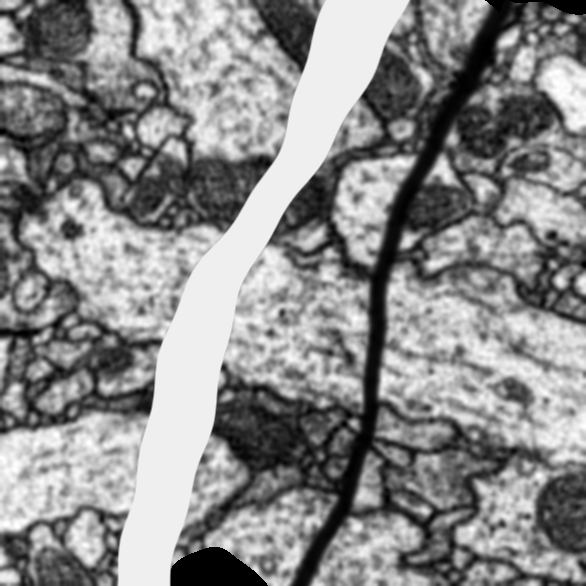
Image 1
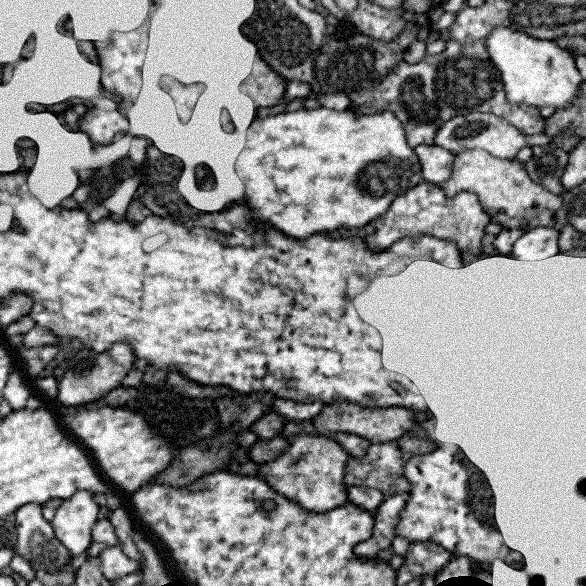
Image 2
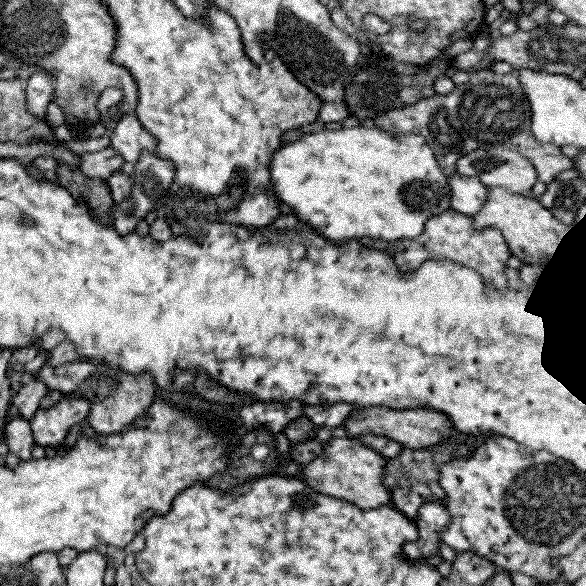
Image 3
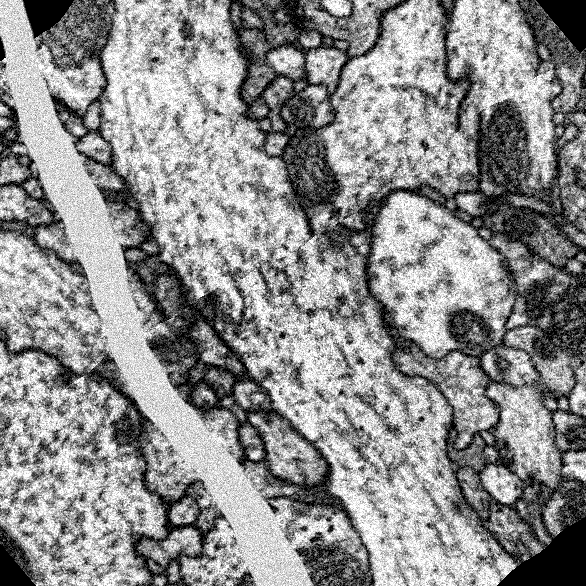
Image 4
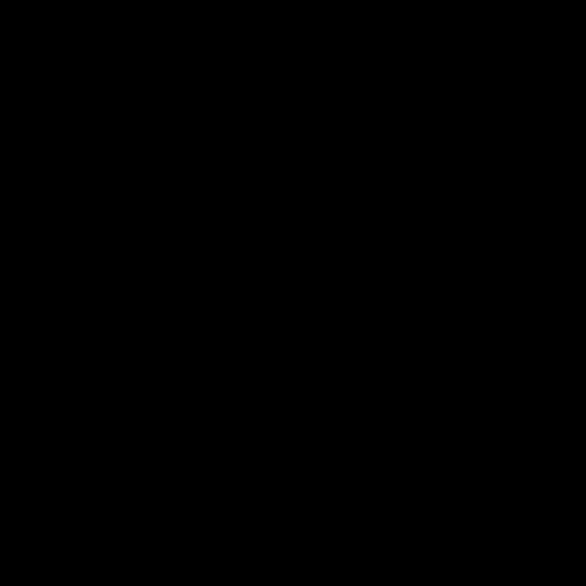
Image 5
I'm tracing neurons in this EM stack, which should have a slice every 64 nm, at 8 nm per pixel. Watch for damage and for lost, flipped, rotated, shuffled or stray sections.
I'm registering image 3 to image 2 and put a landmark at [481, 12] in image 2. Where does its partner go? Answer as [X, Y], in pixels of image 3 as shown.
[508, 45]

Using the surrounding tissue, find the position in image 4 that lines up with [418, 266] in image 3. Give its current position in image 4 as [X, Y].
[411, 374]

